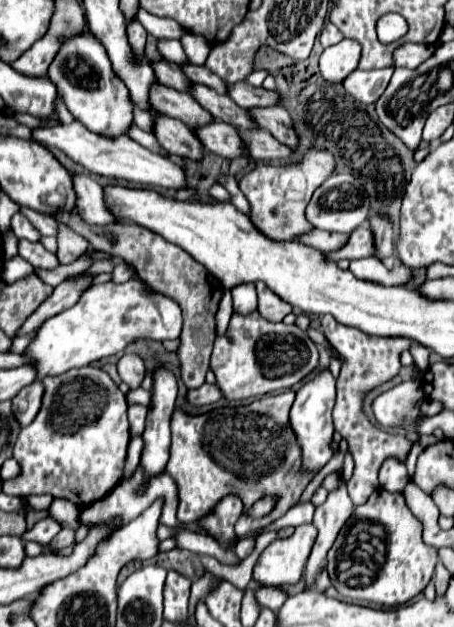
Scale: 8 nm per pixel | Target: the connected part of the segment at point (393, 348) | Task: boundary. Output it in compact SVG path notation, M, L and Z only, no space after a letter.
M322 316L322 328L330 344L344 356L344 364L338 376L338 398L334 406L334 424L336 430L348 440L348 450L354 456L354 474L346 483L349 496L355 506L364 504L368 496L378 488L378 468L382 460L394 456L398 460L406 460L412 442L404 436L388 434L378 430L368 418L362 414L362 396L374 386L394 378L400 370L400 352L406 350L412 340L400 336L370 336L362 330L342 326L332 316Z

